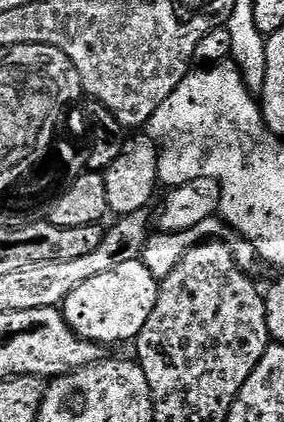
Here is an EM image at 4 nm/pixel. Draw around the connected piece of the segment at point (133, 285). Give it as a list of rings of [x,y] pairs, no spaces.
[[[142,259],[120,263],[120,267],[112,267],[112,271],[104,271],[104,275],[96,275],[96,279],[88,279],[88,283],[76,287],[60,308],[77,337],[103,347],[118,345],[121,341],[133,342],[140,335],[144,323],[148,323],[152,307],[156,307],[159,284]]]

